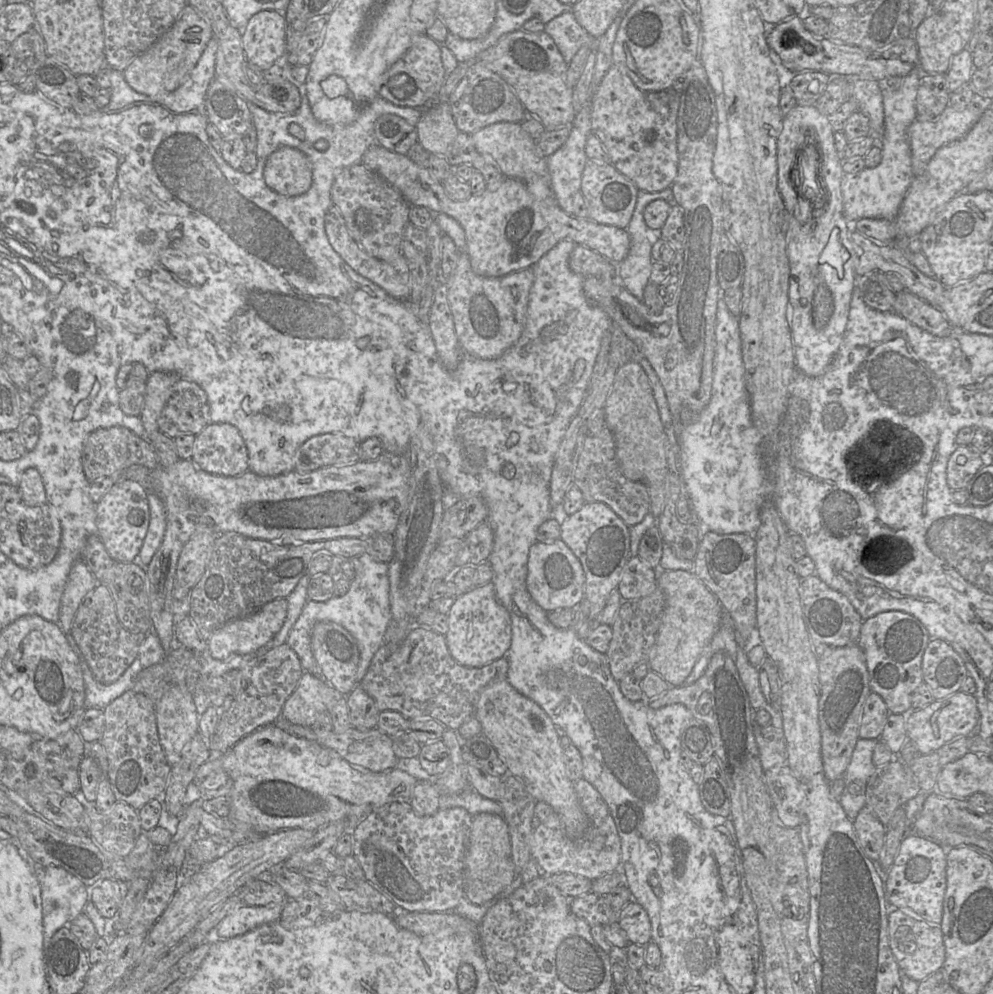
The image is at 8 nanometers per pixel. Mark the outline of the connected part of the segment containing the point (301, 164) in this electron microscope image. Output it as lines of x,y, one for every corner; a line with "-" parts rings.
286,146
280,147
266,161
264,180
270,189
280,195
299,196
311,187
311,165
301,151

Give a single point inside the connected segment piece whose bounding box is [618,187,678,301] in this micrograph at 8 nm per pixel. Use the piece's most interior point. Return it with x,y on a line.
634,271

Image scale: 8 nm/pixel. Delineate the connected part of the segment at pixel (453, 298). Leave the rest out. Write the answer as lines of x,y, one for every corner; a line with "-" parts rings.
459,252
456,268
446,286
455,331
464,353
480,360
495,360
520,340
528,319
533,282
532,267
503,277
481,277
472,270
467,253

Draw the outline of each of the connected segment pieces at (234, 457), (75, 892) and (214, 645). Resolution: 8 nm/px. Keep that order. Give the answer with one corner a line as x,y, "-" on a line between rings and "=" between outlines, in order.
209,423
196,435
192,461
201,470
234,477
248,471
248,449
230,423
=
40,868
44,954
53,935
84,912
88,887
65,869
=
278,598
251,615
241,617
223,625
207,640
211,656
217,660
226,660
233,655
252,654
265,646
282,628
287,615
287,599

